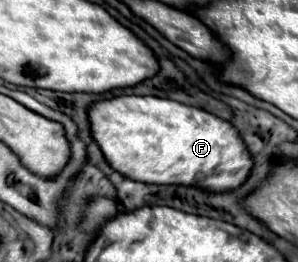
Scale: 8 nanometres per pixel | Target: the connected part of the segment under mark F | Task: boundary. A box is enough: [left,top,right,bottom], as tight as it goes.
[90,95,254,193]

